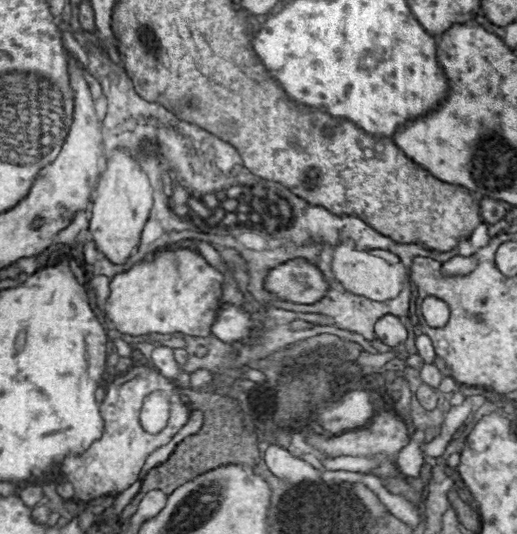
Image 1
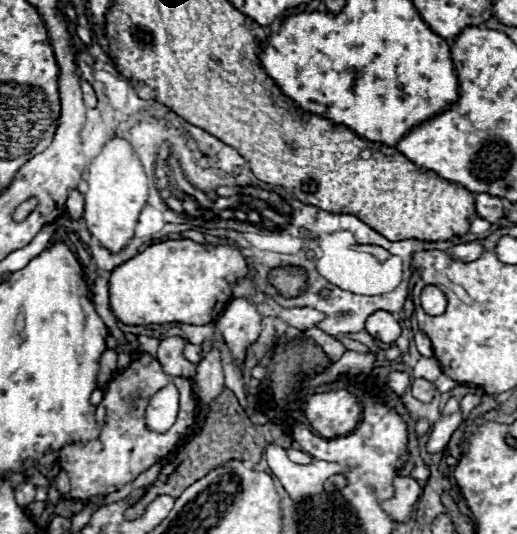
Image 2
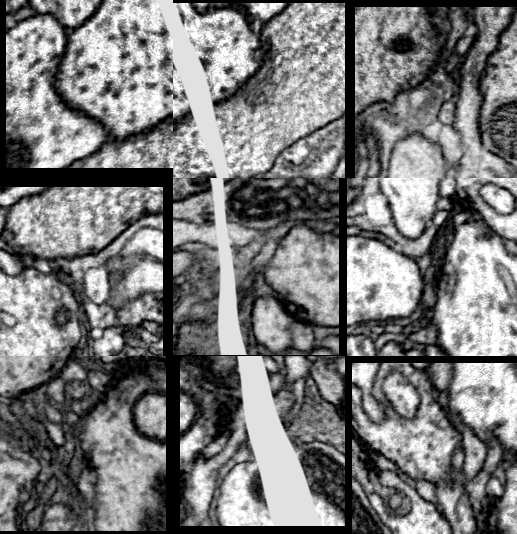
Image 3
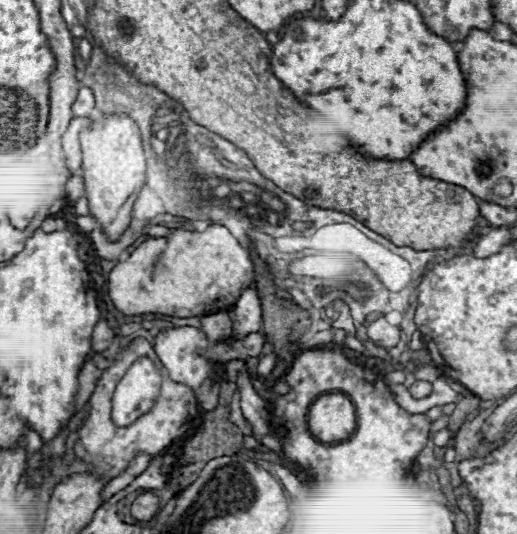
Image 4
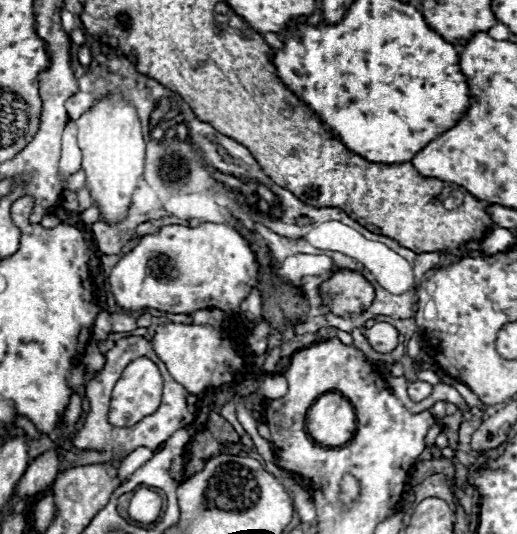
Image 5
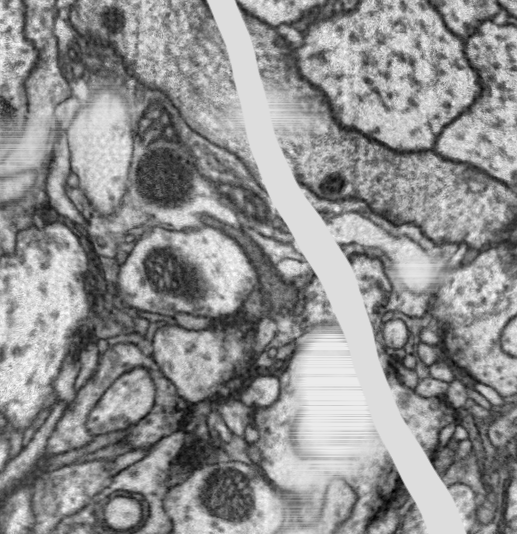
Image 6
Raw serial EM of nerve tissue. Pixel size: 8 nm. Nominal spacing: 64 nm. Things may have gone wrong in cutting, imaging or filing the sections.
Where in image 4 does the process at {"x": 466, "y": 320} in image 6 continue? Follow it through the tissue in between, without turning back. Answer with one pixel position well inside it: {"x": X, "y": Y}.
{"x": 477, "y": 299}

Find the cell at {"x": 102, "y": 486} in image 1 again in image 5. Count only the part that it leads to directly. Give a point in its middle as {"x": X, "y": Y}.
{"x": 178, "y": 409}

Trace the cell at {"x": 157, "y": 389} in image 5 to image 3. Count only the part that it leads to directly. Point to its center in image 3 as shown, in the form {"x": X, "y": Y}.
{"x": 397, "y": 390}

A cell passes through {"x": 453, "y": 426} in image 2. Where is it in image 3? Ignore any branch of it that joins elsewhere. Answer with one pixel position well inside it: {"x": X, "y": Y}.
{"x": 54, "y": 433}

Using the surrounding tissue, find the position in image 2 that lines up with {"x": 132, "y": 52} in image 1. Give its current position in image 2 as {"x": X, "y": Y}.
{"x": 131, "y": 58}

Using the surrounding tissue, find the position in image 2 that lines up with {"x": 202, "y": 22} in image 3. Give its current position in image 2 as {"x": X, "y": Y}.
{"x": 333, "y": 28}

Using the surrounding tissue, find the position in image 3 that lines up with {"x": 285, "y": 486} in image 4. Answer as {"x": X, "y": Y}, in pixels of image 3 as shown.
{"x": 217, "y": 480}

